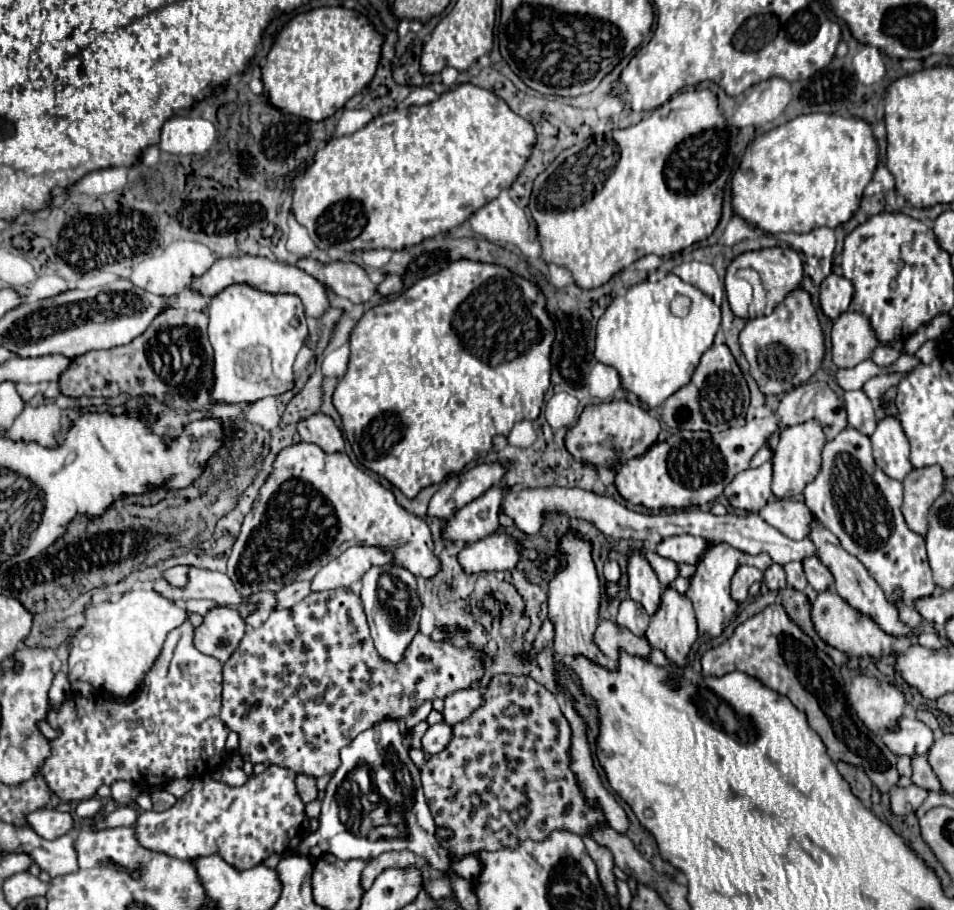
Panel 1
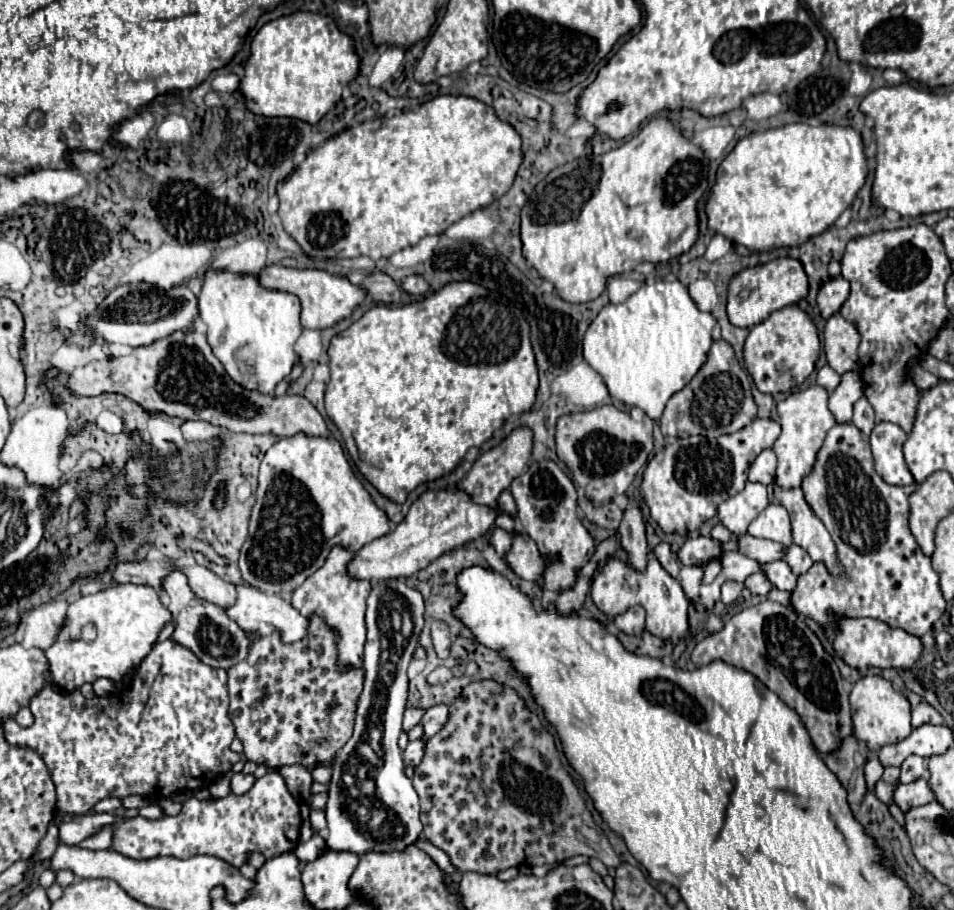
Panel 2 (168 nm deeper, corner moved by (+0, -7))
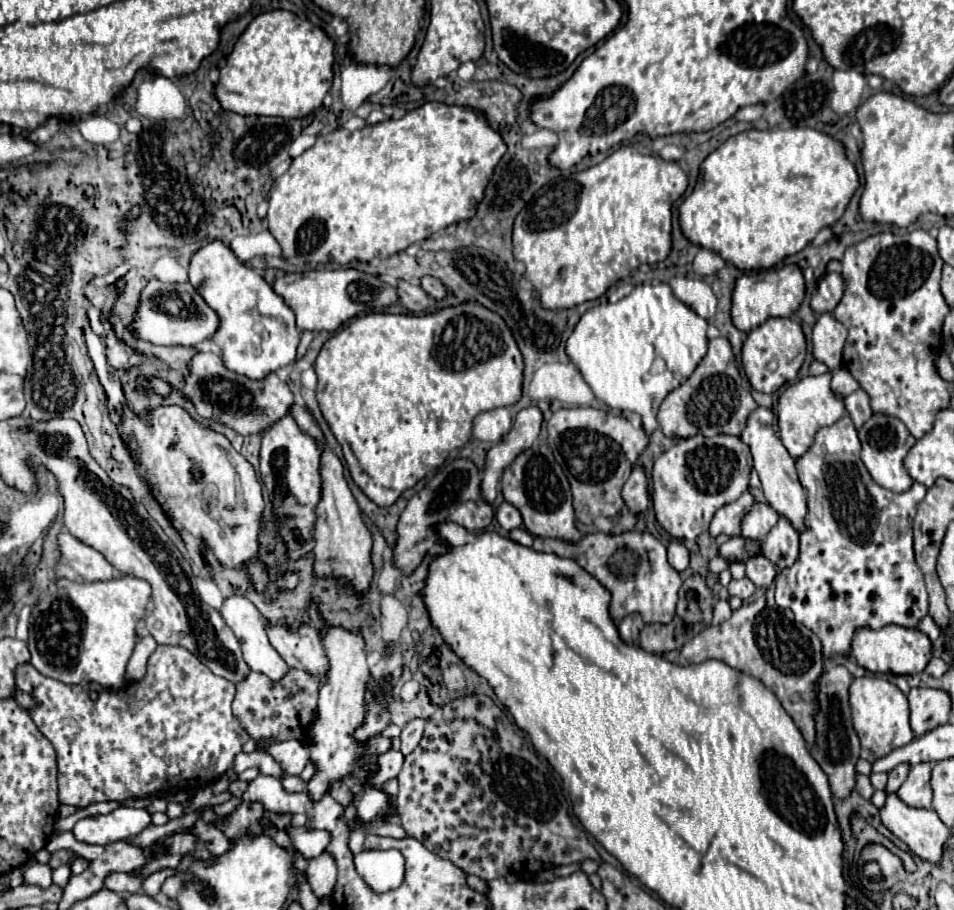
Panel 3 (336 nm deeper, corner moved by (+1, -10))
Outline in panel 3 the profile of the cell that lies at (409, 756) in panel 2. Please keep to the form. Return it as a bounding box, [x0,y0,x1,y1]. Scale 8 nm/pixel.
[373,749,405,785]

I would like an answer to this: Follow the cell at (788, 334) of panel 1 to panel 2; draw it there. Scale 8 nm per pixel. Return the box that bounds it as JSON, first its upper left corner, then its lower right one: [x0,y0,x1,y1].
[744,306,820,394]

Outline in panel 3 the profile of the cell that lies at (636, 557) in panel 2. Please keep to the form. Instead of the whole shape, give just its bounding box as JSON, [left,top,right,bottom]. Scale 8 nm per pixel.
[623,467,649,515]

